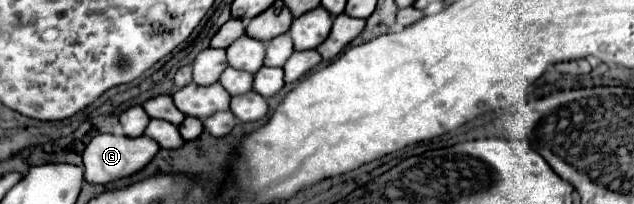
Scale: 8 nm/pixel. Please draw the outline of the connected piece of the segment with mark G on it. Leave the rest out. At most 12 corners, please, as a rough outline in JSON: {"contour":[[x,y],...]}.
{"contour":[[95,136],[85,180],[107,184],[139,172],[159,152],[147,136]]}

